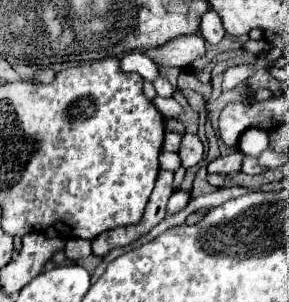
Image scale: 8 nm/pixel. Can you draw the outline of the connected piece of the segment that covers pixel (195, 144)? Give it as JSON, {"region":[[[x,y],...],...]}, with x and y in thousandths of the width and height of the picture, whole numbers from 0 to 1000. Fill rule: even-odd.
{"region":[[[644,440],[630,454],[630,480],[623,480],[623,500],[616,500],[623,526],[630,526],[630,553],[671,553],[692,526],[699,526],[699,474],[678,447],[664,440]]]}

